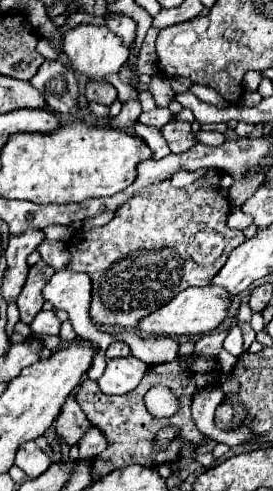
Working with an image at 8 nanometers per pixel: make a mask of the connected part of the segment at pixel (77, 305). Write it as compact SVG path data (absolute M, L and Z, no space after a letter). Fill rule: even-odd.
M63 269L63 271L55 271L55 275L51 277L51 281L43 287L43 297L55 307L55 309L63 309L67 311L69 315L69 321L75 329L75 333L83 339L89 339L89 341L97 341L101 354L96 354L93 359L93 365L88 370L88 378L98 380L104 373L107 365L107 358L105 357L105 351L109 347L109 343L115 339L113 335L101 335L101 331L91 323L89 319L89 303L91 303L91 279L87 277L87 273L77 273L77 271L71 271L71 269Z

